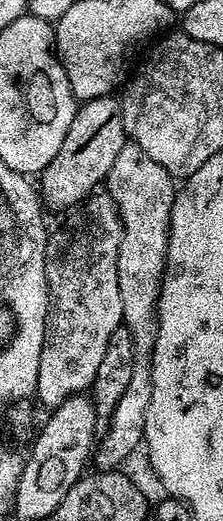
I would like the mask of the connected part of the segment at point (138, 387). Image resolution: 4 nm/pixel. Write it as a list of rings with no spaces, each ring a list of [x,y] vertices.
[[[126,143],[115,155],[115,161],[111,163],[111,169],[103,182],[104,192],[115,203],[117,214],[121,220],[121,242],[119,243],[119,255],[117,256],[117,270],[119,271],[119,300],[123,302],[123,315],[121,320],[124,328],[131,331],[135,359],[131,371],[131,383],[123,391],[119,403],[115,403],[115,411],[107,418],[109,425],[105,434],[100,434],[95,445],[95,452],[91,461],[98,470],[113,471],[132,455],[144,442],[145,428],[147,427],[147,407],[151,407],[151,358],[153,356],[153,344],[157,334],[157,294],[161,292],[161,277],[165,273],[165,252],[169,246],[169,215],[175,196],[175,179],[151,155],[147,155],[139,146]]]

